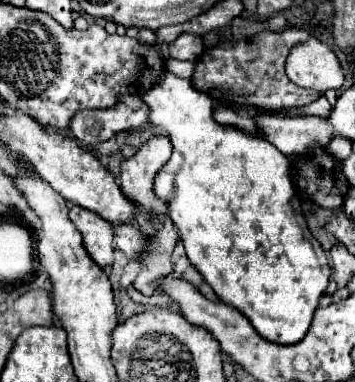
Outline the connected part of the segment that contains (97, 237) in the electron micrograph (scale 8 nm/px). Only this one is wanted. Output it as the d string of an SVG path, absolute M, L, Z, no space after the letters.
M80 206L70 208L70 220L78 228L78 232L82 234L84 248L90 254L90 258L98 266L110 266L110 264L113 264L114 232L112 232L110 222L106 222L98 214L94 214L94 212L86 210L86 208L80 208Z

